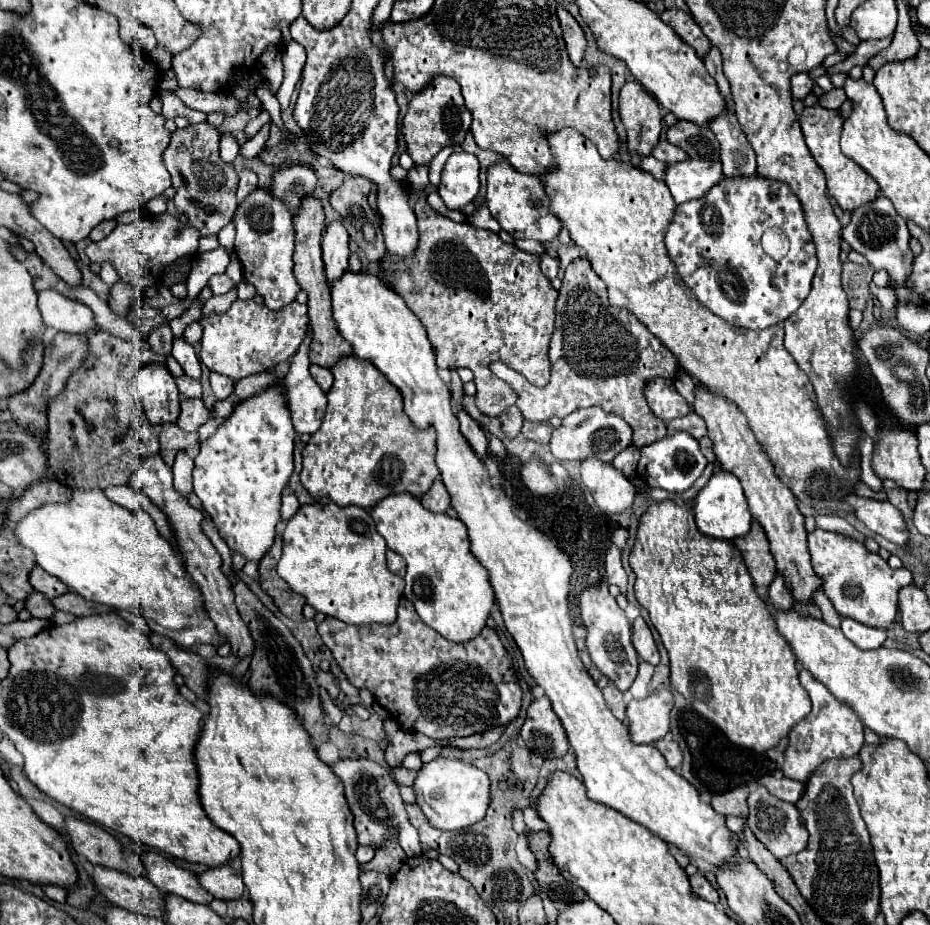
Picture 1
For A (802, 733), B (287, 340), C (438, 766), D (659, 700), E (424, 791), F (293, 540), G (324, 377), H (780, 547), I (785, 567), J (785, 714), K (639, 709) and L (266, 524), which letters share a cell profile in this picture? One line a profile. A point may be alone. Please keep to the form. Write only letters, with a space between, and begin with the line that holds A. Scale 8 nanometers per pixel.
A
B
C E
D K
F
G
H I
J
L

